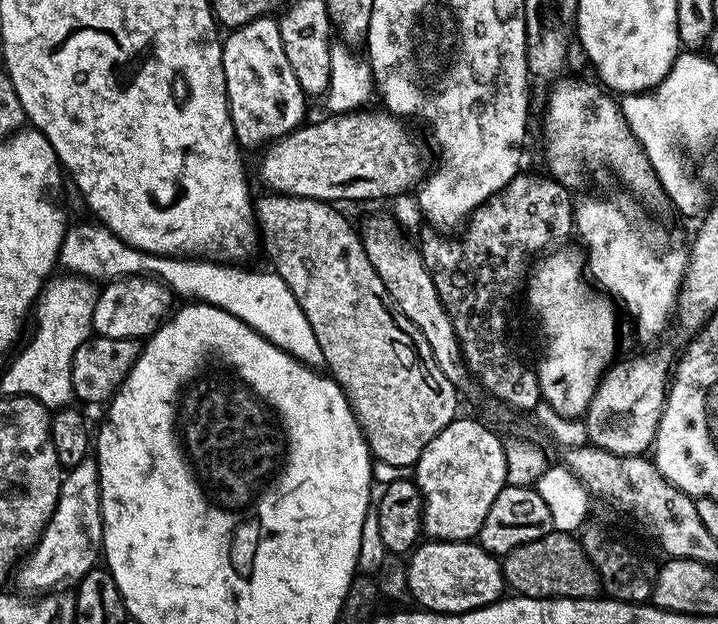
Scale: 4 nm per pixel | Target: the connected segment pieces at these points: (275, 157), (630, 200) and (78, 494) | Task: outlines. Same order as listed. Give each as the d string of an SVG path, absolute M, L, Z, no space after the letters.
M387 110L368 111L328 114L317 124L305 123L288 135L273 139L270 146L259 153L260 180L268 187L265 189L285 196L305 196L325 202L384 200L387 196L402 195L407 188L415 189L426 175L424 152L419 142L412 137L411 130L404 125L407 123L401 117L393 116Z
M619 191L613 196L577 199L574 232L580 235L586 272L595 287L624 303L638 339L652 340L663 334L664 320L673 319L680 283L684 281L684 270L688 266L688 248L672 244L671 234L644 213L640 205L643 203L633 193Z
M89 458L78 462L78 466L67 469L60 481L60 493L56 503L56 514L46 522L42 534L36 539L36 545L27 557L20 561L14 572L16 584L21 593L43 594L53 590L63 589L64 584L75 586L87 572L97 567L104 546L104 523L102 522L102 506L100 505L100 479L95 459Z

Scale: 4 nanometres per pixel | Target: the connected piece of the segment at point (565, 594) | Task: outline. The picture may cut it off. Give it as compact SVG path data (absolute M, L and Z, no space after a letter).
M551 531L534 542L526 542L506 553L502 560L504 583L521 596L574 598L591 600L601 595L600 579L575 535Z

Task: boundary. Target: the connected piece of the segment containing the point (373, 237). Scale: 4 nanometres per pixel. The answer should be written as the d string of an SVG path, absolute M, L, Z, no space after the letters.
M372 216L362 227L362 239L364 249L370 258L370 266L378 270L378 278L382 278L382 286L394 298L398 310L422 330L422 338L426 338L426 343L430 346L430 354L434 354L434 362L438 362L438 370L450 378L450 382L456 388L457 393L472 396L478 392L474 377L468 371L463 356L460 354L460 339L454 330L454 324L450 314L443 305L435 290L434 278L428 272L427 266L420 256L419 247L415 243L404 240L400 233L400 228L396 225L396 220L392 216Z

